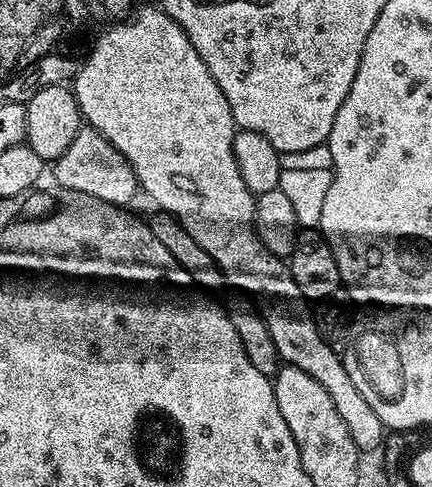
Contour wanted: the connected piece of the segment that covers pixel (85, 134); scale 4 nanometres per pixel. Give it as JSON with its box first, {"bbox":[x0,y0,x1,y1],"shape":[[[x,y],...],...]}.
{"bbox":[52,124,139,207],"shape":[[[82,124],[79,132],[75,132],[75,140],[63,156],[52,163],[53,178],[65,189],[65,192],[95,196],[95,200],[103,200],[112,206],[128,207],[129,201],[139,194],[135,172],[123,155],[105,139],[94,126]]]}

